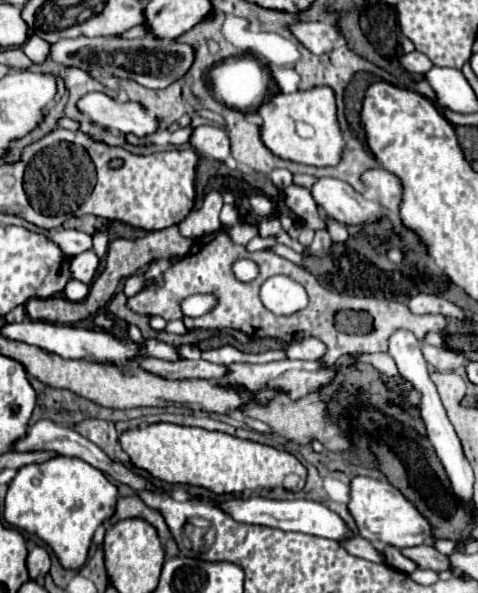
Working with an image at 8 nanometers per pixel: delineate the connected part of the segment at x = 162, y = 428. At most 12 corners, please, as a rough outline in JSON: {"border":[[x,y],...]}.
{"border":[[124,431],[130,463],[214,495],[306,481],[288,451],[220,431]]}

